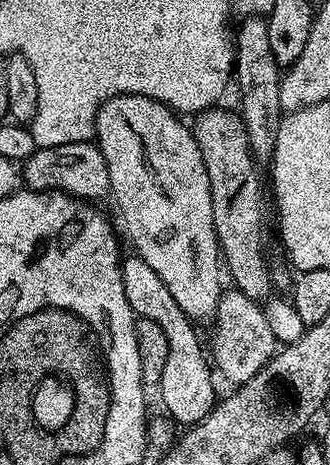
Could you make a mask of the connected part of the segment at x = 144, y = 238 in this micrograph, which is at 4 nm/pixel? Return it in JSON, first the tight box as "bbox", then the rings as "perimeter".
{"bbox":[94,95,222,321],"perimeter":[[[116,95],[112,99],[108,99],[98,109],[96,114],[96,133],[94,142],[100,148],[102,157],[108,166],[108,176],[110,177],[111,198],[116,198],[116,207],[120,210],[120,215],[124,218],[124,227],[128,230],[128,235],[132,238],[135,254],[142,257],[142,261],[146,261],[146,265],[150,265],[150,269],[154,269],[154,273],[158,273],[158,277],[162,277],[162,285],[166,285],[166,289],[170,289],[170,297],[174,297],[174,301],[178,301],[178,309],[182,309],[182,313],[186,313],[186,317],[193,321],[205,319],[211,320],[216,314],[216,306],[220,300],[220,292],[222,284],[220,284],[220,271],[222,275],[222,256],[220,254],[220,243],[216,240],[216,230],[214,229],[214,205],[210,201],[210,177],[206,173],[206,165],[202,161],[202,153],[198,149],[198,141],[194,131],[191,131],[186,124],[183,123],[181,116],[173,111],[166,103],[159,103],[156,99],[151,99],[146,95]]]}

